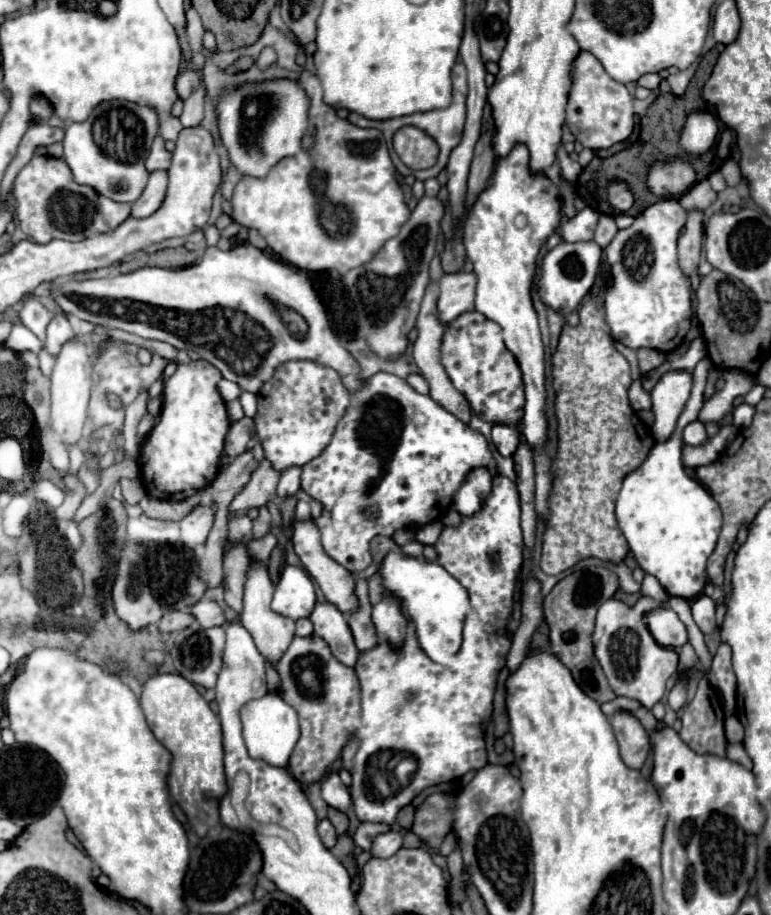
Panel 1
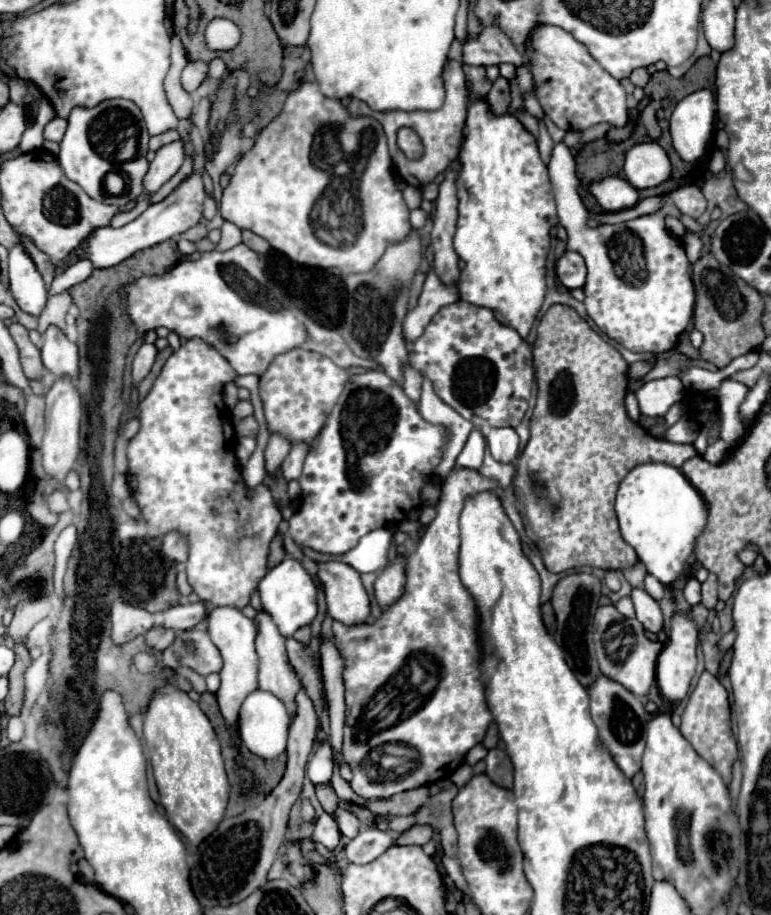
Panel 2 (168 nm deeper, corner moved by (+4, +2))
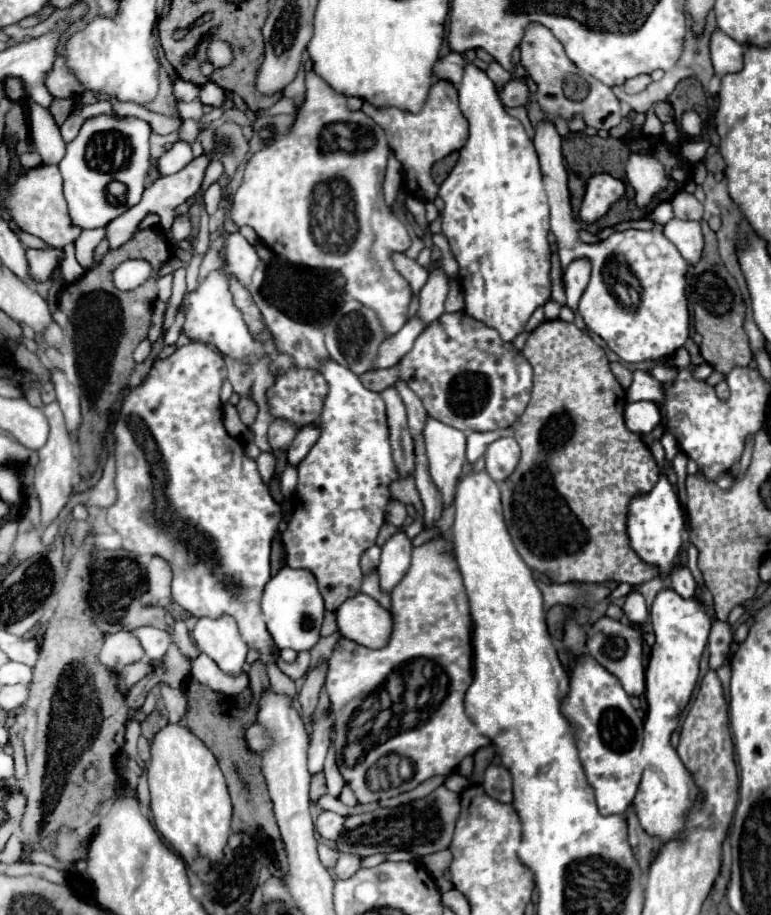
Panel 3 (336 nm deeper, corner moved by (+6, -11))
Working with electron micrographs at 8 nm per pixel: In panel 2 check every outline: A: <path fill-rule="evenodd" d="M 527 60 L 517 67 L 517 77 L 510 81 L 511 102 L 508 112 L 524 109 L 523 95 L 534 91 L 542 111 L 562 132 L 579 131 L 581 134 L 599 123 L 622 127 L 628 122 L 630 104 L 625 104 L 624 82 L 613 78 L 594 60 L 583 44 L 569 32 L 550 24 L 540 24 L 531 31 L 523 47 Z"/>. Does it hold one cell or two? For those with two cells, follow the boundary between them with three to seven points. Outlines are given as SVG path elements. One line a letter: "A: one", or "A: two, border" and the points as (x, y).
A: two, border (527, 61), (533, 79), (534, 90)

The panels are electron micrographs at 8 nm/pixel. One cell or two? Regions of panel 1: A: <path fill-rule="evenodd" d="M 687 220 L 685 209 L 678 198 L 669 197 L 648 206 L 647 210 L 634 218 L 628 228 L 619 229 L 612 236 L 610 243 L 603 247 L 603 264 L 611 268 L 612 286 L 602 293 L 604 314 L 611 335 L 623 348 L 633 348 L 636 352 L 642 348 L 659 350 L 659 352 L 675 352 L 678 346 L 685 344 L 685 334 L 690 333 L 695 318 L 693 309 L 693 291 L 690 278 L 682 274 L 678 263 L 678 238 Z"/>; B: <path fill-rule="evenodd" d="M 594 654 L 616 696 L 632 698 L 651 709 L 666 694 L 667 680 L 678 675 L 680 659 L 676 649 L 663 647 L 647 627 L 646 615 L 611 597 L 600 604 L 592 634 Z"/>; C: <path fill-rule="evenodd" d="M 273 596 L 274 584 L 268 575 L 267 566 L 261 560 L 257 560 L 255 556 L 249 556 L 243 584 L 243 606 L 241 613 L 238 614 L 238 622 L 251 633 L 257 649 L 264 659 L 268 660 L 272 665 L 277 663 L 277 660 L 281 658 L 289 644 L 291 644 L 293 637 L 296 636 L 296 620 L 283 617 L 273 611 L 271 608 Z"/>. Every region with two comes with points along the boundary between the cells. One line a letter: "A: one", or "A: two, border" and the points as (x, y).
A: one
B: one
C: one

